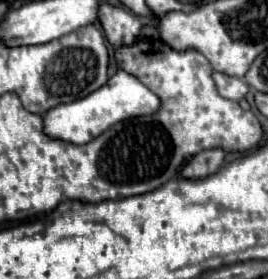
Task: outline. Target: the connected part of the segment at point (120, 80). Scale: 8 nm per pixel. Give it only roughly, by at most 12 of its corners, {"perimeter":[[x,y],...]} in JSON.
{"perimeter":[[117,70],[83,100],[51,108],[47,136],[87,144],[157,112],[161,98]]}

